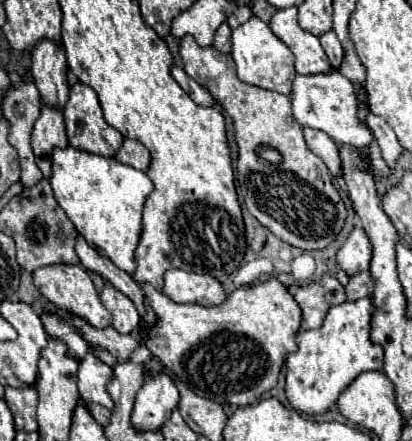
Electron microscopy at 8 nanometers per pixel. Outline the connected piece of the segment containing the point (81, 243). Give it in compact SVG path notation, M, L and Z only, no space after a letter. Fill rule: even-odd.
M77 234L75 252L81 266L101 274L103 280L123 292L135 304L141 318L145 316L145 300L149 302L155 312L155 324L141 328L147 334L147 348L197 396L219 404L249 406L277 384L285 356L297 350L295 336L301 326L301 310L287 288L275 278L257 286L237 288L221 304L207 308L199 304L177 304L153 286L139 284L131 274L89 246L81 234Z

